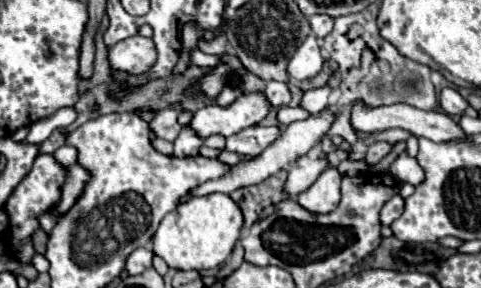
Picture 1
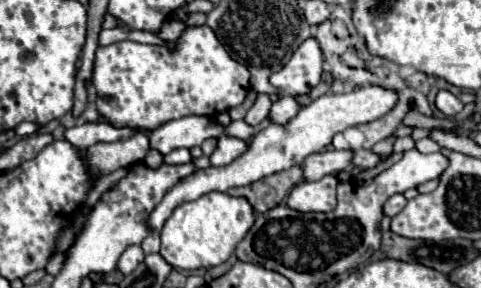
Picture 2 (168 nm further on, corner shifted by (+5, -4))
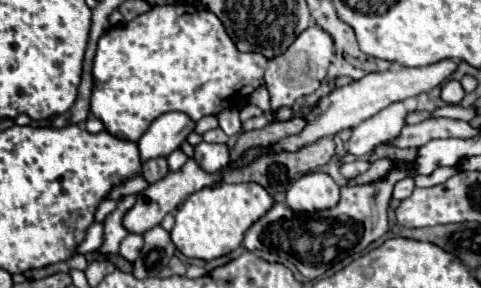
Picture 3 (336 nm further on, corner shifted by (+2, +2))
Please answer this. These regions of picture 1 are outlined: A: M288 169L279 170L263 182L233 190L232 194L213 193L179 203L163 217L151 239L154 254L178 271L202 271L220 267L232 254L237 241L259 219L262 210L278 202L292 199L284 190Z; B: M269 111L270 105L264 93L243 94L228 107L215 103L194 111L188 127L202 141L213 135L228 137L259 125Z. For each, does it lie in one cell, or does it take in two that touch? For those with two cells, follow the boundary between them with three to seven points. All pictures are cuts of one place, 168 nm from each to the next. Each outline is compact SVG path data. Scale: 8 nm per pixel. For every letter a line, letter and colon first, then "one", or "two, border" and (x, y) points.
A: two, border (228, 194), (241, 211), (243, 217), (242, 234)
B: one

